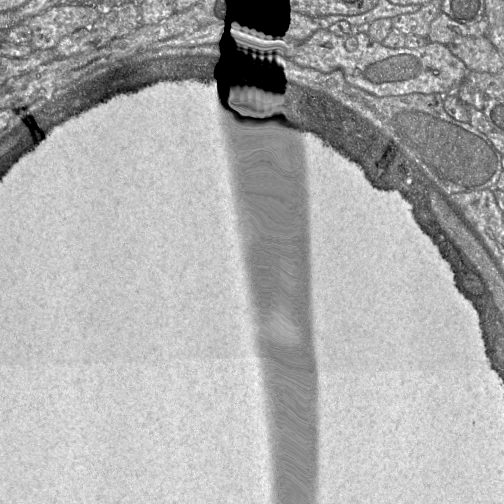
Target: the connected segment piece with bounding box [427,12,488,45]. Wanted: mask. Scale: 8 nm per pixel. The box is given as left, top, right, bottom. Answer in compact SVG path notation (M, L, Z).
M440 12L430 23L427 39L430 42L437 42L447 45L456 37L460 36L486 36L487 28L488 21L485 14L480 21L474 24L464 24L457 22L444 12Z

